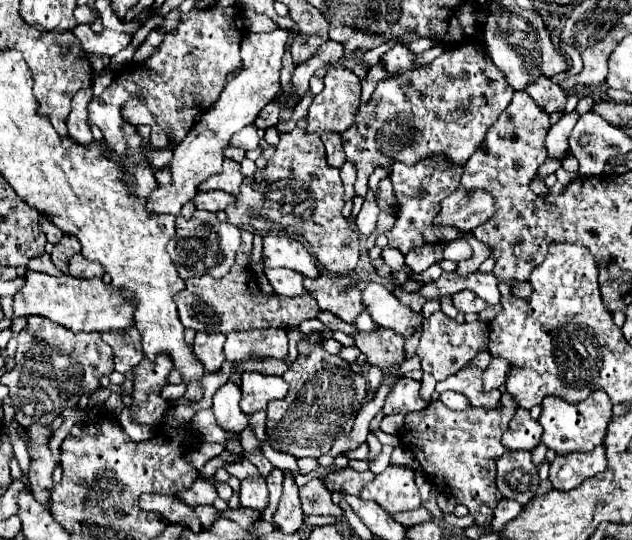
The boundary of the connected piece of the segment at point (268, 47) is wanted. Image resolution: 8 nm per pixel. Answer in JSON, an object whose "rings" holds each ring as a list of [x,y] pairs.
{"rings":[[[282,28],[270,34],[244,34],[242,36],[242,42],[240,42],[242,68],[228,74],[226,86],[220,98],[200,116],[200,120],[190,128],[186,138],[174,150],[174,158],[168,164],[168,168],[172,170],[174,182],[170,186],[158,184],[150,200],[150,210],[174,214],[174,216],[180,214],[180,208],[194,198],[198,184],[206,180],[206,176],[222,170],[224,148],[230,144],[230,138],[244,126],[252,124],[258,112],[272,98],[276,98],[276,94],[280,94],[280,66],[282,66],[286,40],[288,40],[288,30],[282,30]]]}

